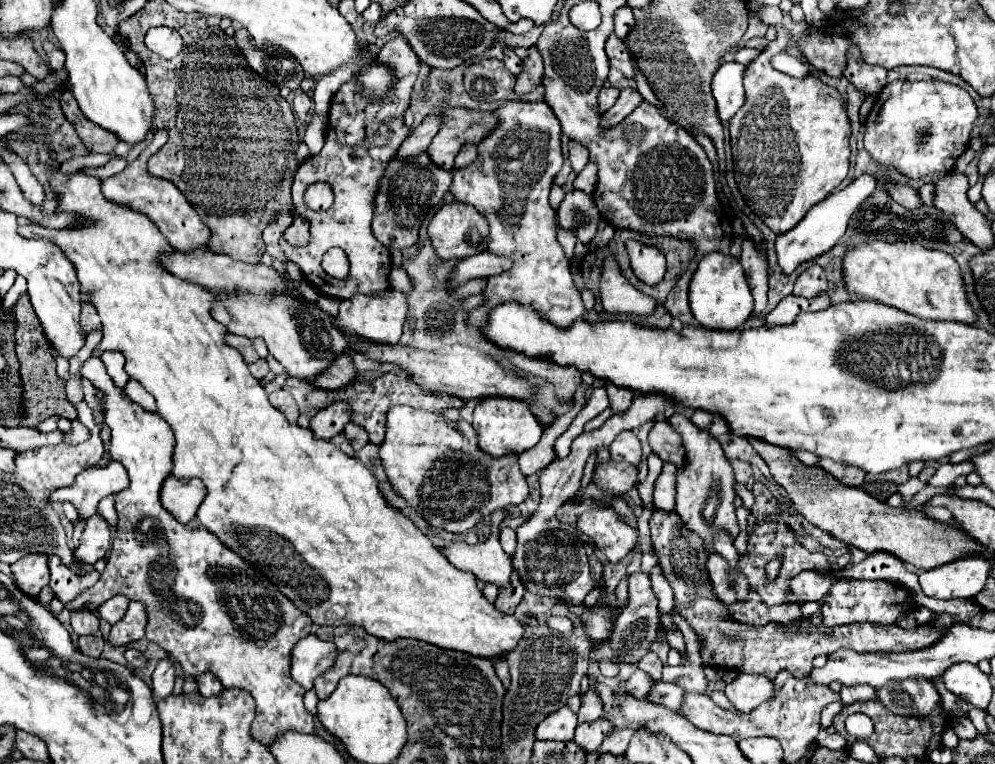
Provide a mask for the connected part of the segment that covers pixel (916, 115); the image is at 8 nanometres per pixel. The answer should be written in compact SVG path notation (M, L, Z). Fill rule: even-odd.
M897 80L887 84L877 96L865 122L865 150L885 168L893 166L909 178L931 172L951 172L955 160L967 150L969 132L979 112L973 98L955 84L939 80Z

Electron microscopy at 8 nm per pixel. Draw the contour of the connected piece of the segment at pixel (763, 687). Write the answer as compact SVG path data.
M739 674L739 678L725 688L725 696L739 712L755 710L761 702L773 698L773 694L773 680L757 674Z

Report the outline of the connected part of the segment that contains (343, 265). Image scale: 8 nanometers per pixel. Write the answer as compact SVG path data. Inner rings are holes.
M331 248L325 252L323 270L333 278L347 278L350 271L349 260L341 248Z

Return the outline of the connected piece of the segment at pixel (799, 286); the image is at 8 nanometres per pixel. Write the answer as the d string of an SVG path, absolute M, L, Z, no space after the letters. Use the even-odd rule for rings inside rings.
M811 266L805 270L797 282L795 282L795 296L805 296L805 298L815 298L817 294L827 290L827 280L825 280L825 270L821 266Z

